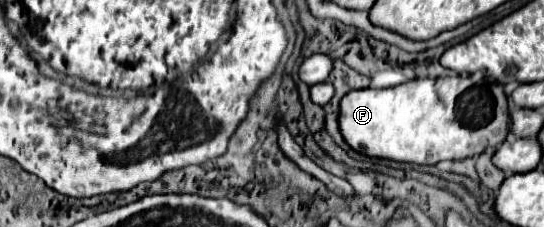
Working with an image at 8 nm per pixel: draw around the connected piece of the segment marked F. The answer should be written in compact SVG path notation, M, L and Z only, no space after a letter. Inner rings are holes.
M424 78L392 88L352 90L340 100L338 128L344 142L370 158L410 164L462 160L504 142L508 98L502 86L484 78Z

